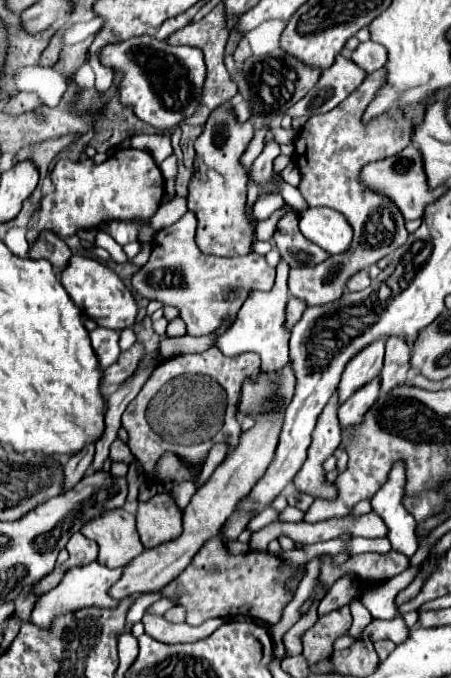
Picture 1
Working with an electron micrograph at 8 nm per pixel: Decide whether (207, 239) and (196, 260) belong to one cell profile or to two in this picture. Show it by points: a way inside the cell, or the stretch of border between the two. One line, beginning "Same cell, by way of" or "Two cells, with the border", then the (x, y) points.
Two cells, with the border (189, 210), (196, 214), (196, 219), (198, 220), (195, 240), (203, 252), (220, 257), (234, 258), (249, 255), (252, 251)

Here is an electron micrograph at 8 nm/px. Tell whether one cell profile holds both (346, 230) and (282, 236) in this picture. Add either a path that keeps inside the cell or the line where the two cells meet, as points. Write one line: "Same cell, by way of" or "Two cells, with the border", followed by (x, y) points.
Two cells, with the border (299, 214), (299, 228), (302, 235), (311, 239), (331, 256)

